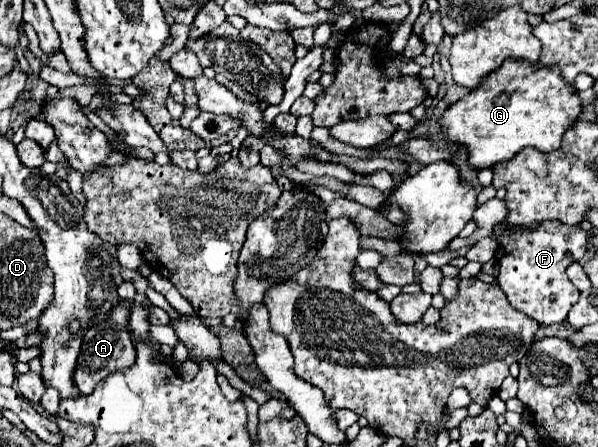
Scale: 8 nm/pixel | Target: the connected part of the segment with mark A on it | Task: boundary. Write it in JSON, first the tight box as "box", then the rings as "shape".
{"box":[73,299,135,395],"shape":[[[129,299],[125,301],[125,305],[117,305],[111,311],[111,315],[107,317],[107,323],[101,323],[99,327],[91,327],[91,331],[85,333],[81,353],[77,357],[75,373],[73,373],[73,381],[79,389],[79,395],[91,395],[95,385],[99,381],[103,381],[107,375],[111,375],[115,371],[121,371],[121,369],[127,369],[135,363],[135,347],[131,345],[129,333],[127,333],[129,305],[131,305]]]}

